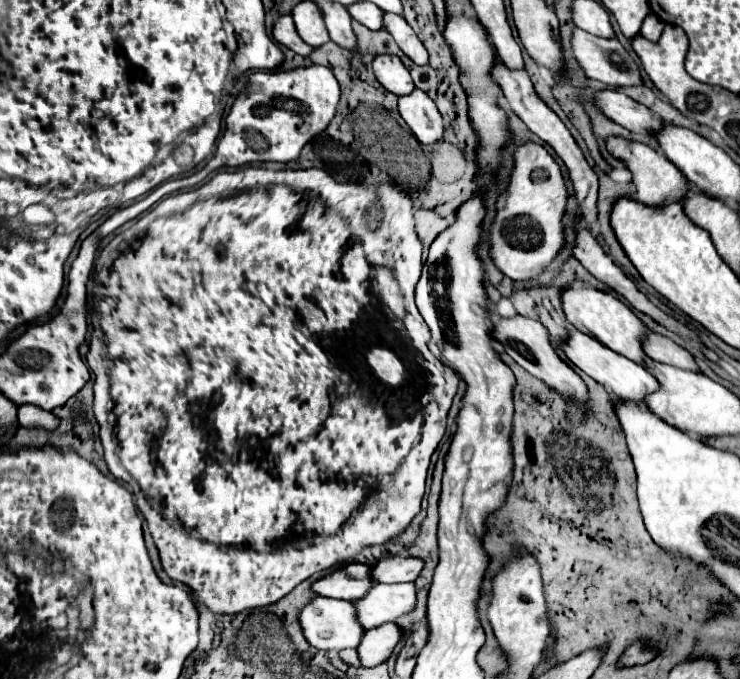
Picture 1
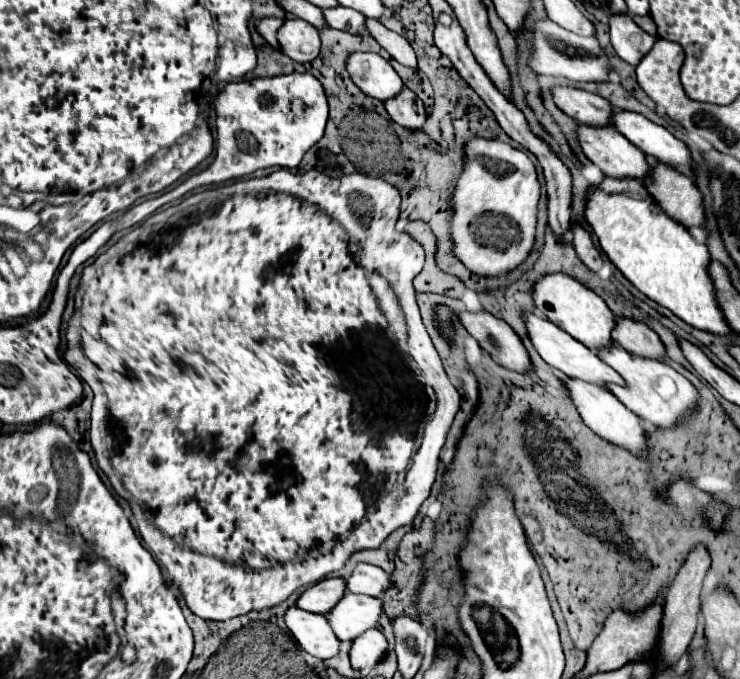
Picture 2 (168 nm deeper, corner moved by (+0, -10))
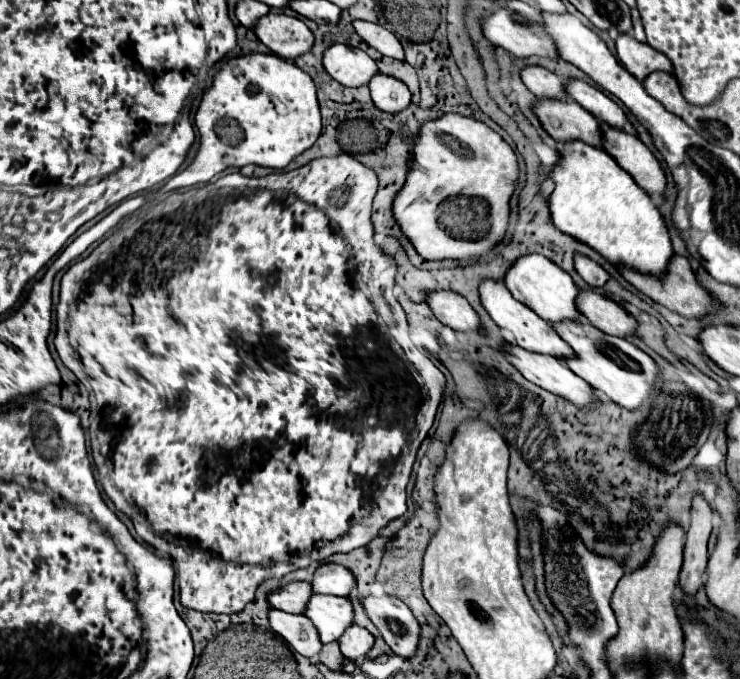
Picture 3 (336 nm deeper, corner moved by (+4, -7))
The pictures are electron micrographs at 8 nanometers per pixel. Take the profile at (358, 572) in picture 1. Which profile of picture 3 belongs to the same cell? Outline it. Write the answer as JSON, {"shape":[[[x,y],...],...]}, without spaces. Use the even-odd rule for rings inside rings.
{"shape":[[[290,582],[286,586],[280,586],[278,590],[268,592],[266,600],[270,608],[282,610],[288,614],[302,614],[302,608],[306,608],[306,600],[310,600],[310,584],[308,582]]]}

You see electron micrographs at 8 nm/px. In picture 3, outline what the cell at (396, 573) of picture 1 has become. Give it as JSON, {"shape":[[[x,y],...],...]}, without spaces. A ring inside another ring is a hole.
{"shape":[[[320,564],[310,580],[312,594],[332,594],[332,596],[346,596],[352,590],[354,576],[348,568],[338,564]]]}

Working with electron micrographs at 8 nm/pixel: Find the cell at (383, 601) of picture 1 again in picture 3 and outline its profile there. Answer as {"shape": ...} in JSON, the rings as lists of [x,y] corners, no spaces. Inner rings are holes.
{"shape":[[[312,596],[306,604],[304,616],[318,628],[322,644],[334,642],[352,624],[352,604],[338,596]]]}

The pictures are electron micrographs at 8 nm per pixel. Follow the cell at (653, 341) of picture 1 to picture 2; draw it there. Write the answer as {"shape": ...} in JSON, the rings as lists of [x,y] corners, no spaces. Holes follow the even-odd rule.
{"shape":[[[618,317],[618,325],[614,329],[614,341],[622,349],[638,357],[658,359],[658,361],[666,357],[666,347],[660,341],[660,337],[644,323],[636,323],[626,317]]]}

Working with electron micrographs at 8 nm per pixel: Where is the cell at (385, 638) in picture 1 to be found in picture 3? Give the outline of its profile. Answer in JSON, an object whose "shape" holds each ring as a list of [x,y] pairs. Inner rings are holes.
{"shape":[[[352,624],[346,628],[346,632],[340,636],[338,642],[344,658],[360,658],[366,656],[374,646],[374,636],[366,628]]]}

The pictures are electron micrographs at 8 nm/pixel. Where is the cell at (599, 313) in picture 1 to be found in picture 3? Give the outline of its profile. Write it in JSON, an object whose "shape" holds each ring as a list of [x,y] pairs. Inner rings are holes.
{"shape":[[[542,254],[520,256],[508,268],[508,272],[504,276],[504,284],[518,302],[522,302],[530,310],[534,310],[546,322],[566,320],[566,318],[578,320],[580,318],[580,312],[574,310],[574,298],[578,296],[578,286],[574,284],[574,280],[570,278],[568,272],[564,272],[560,266],[556,266],[552,260],[548,260]]]}

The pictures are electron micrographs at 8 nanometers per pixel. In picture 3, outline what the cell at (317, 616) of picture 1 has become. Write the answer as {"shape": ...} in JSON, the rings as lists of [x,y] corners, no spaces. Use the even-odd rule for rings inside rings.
{"shape":[[[270,610],[268,622],[270,622],[270,630],[274,634],[282,636],[294,648],[294,652],[298,652],[306,658],[314,658],[322,650],[318,632],[316,632],[314,624],[310,624],[310,620],[306,620],[306,616]]]}

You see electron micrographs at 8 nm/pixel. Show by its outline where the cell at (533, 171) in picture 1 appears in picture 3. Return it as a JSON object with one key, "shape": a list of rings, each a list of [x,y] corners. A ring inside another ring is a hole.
{"shape":[[[448,112],[420,126],[412,154],[414,158],[408,164],[406,182],[392,202],[392,216],[416,252],[426,260],[462,260],[486,254],[494,248],[508,226],[508,202],[518,180],[516,152],[484,122]]]}

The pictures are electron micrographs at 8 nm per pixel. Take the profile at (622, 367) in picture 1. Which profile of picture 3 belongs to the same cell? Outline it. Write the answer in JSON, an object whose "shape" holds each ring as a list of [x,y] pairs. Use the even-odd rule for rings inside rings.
{"shape":[[[482,280],[478,286],[478,294],[480,294],[480,304],[486,308],[486,312],[490,314],[490,318],[502,328],[504,338],[508,338],[510,342],[522,346],[522,348],[530,348],[532,352],[542,352],[548,354],[552,352],[556,358],[564,358],[564,356],[574,356],[574,350],[568,348],[568,344],[550,328],[550,324],[546,320],[542,320],[540,316],[536,316],[534,312],[530,312],[530,308],[526,308],[524,304],[518,304],[508,288],[502,282],[494,282],[494,280]]]}

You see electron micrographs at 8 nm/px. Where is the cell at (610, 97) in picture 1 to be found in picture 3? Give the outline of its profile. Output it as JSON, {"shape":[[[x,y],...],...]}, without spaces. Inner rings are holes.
{"shape":[[[526,66],[520,70],[520,78],[524,86],[538,98],[542,96],[554,96],[554,98],[566,98],[564,92],[564,78],[552,74],[550,70],[542,66]]]}

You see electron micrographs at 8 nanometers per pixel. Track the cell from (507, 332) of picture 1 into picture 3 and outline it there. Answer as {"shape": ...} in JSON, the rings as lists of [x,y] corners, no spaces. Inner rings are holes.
{"shape":[[[438,288],[426,292],[424,302],[430,306],[432,314],[446,326],[458,332],[470,332],[478,328],[478,314],[470,308],[470,304],[452,290]]]}

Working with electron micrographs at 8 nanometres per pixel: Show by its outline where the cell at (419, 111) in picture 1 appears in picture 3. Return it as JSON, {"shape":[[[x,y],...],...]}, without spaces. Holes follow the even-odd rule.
{"shape":[[[378,72],[376,76],[372,76],[372,80],[368,82],[368,88],[370,88],[374,104],[384,112],[396,114],[412,104],[412,100],[410,100],[412,96],[410,96],[406,84],[402,84],[400,80],[392,78],[388,74]]]}

